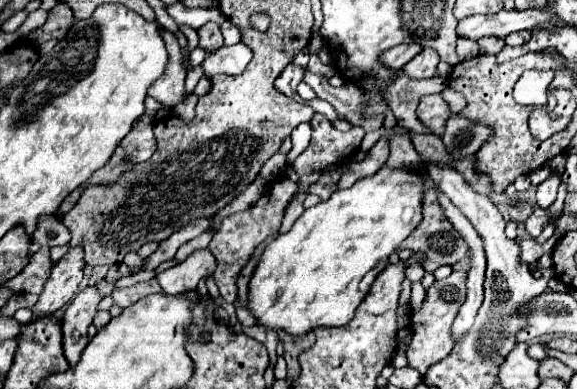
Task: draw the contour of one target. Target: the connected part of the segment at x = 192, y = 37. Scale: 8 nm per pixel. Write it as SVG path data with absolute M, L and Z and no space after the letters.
M179 25L179 29L187 38L188 45L185 51L186 51L186 56L189 59L190 52L196 47L198 47L199 37L197 32L188 25Z

